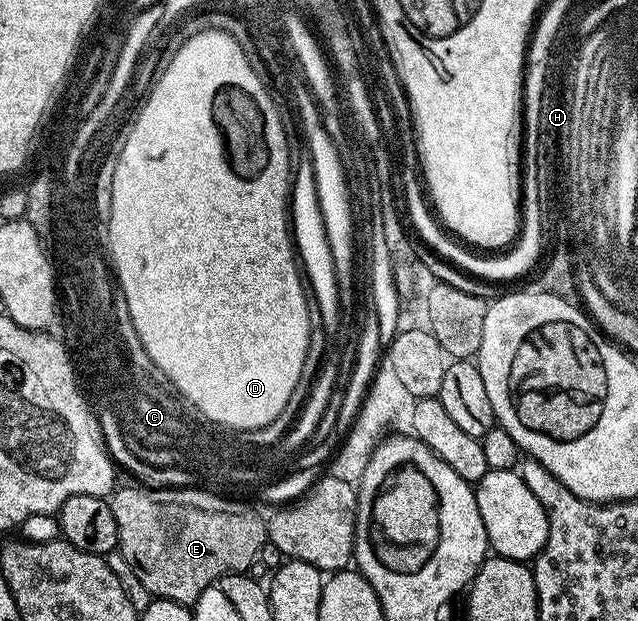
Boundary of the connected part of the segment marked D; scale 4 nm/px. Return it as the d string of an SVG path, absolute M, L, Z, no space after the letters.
M208 30L197 32L173 57L169 65L154 79L153 87L144 97L136 113L133 129L125 132L126 144L122 146L119 162L113 165L114 185L111 186L110 250L109 259L115 269L115 280L120 295L130 312L131 322L138 332L147 354L170 379L181 384L184 392L205 408L215 422L240 423L248 430L267 426L291 398L295 382L306 371L305 359L309 345L309 319L307 298L303 298L302 269L291 235L291 152L285 137L285 124L269 97L266 81L251 70L247 54L231 38L231 34Z

